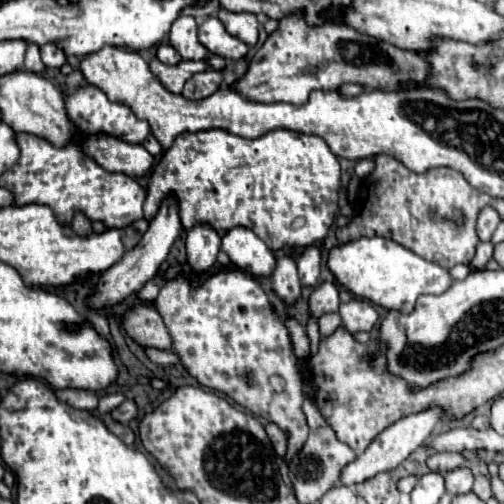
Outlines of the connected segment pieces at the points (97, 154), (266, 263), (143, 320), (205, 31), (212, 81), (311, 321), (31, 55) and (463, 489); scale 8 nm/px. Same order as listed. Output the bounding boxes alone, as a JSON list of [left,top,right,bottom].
[[84,136,154,178],[222,226,276,278],[122,304,172,352],[198,16,248,60],[182,70,222,100],[306,317,320,355],[24,44,44,72],[444,468,474,496]]

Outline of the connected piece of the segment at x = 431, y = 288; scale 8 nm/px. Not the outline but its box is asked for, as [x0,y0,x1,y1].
[328,238,452,314]

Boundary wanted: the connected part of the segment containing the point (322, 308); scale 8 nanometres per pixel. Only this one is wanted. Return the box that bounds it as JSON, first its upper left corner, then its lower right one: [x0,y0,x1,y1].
[310,282,338,318]

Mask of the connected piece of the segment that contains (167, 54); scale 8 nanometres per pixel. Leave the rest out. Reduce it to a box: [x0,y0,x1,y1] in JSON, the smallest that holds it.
[158,44,182,64]

